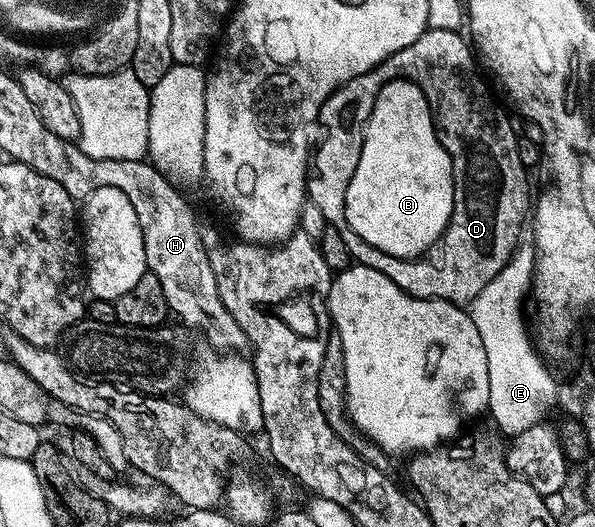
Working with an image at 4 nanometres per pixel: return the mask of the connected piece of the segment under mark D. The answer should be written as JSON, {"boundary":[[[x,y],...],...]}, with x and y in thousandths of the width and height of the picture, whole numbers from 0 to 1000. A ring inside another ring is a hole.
{"boundary":[[[718,53],[689,89],[676,89],[662,104],[655,104],[635,127],[588,150],[575,165],[563,169],[541,195],[534,224],[536,243],[545,243],[545,254],[536,254],[521,298],[521,326],[514,353],[514,374],[541,400],[546,421],[566,435],[575,446],[575,457],[587,472],[590,493],[600,503],[629,507],[629,514],[642,514],[655,537],[662,537],[679,556],[691,564],[728,564],[731,571],[760,571],[765,579],[780,583],[793,573],[844,514],[844,507],[861,488],[871,459],[876,455],[874,433],[881,427],[881,410],[891,404],[891,374],[887,381],[887,328],[881,323],[881,306],[874,300],[874,275],[867,269],[867,252],[854,231],[854,222],[834,201],[830,186],[820,178],[807,139],[800,133],[802,110],[797,93],[785,76],[773,72],[775,65],[763,57],[736,57]],[[650,154],[697,154],[716,180],[723,211],[729,216],[733,254],[750,279],[750,294],[756,294],[756,309],[763,324],[763,381],[760,406],[746,444],[704,488],[664,488],[649,484],[649,476],[635,476],[608,446],[602,446],[588,431],[578,398],[582,355],[588,355],[588,340],[595,340],[595,324],[602,317],[602,294],[608,294],[608,264],[612,262],[612,231],[618,213],[629,203],[629,188],[635,173]]]}

